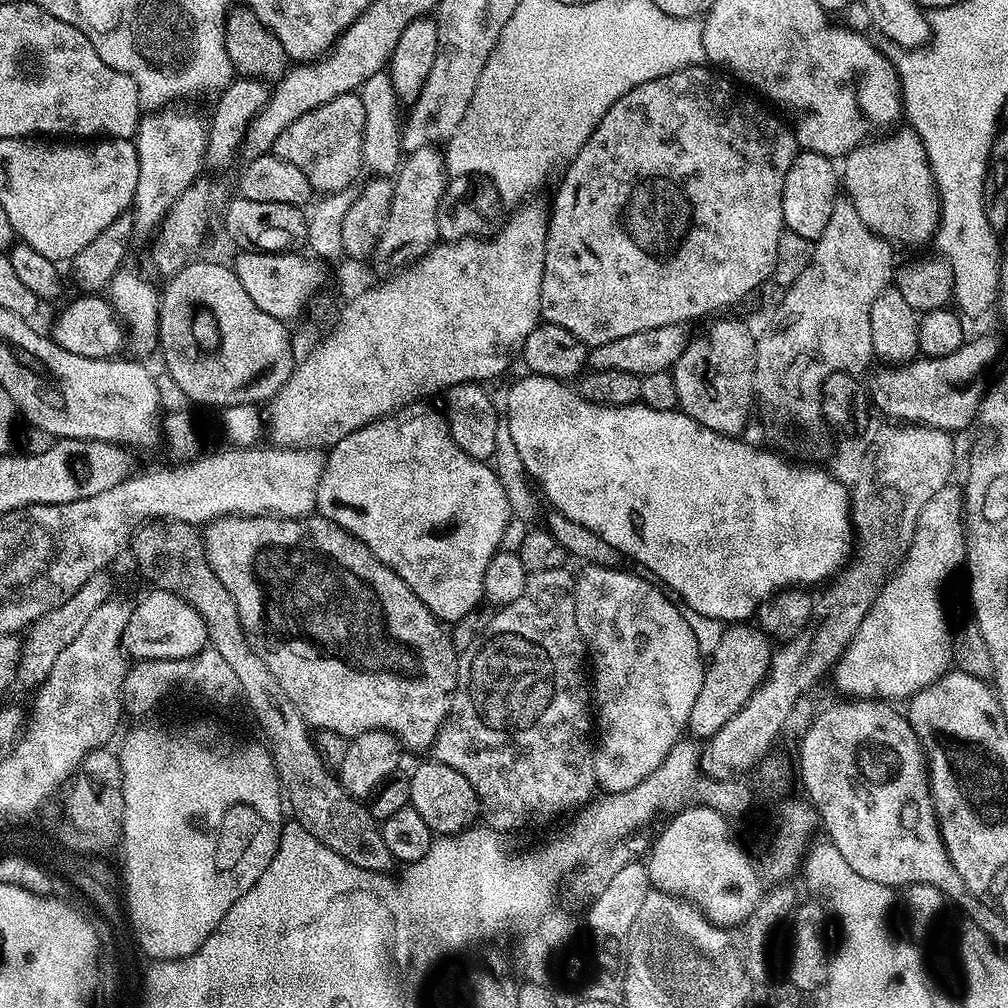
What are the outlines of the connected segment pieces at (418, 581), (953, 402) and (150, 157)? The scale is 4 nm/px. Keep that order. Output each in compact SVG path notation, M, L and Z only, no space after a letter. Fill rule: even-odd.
M428 402L408 404L405 408L383 416L381 420L375 420L354 430L354 434L346 434L346 438L331 445L324 461L322 478L318 482L316 512L330 522L334 522L341 533L358 537L372 551L374 558L378 558L386 566L390 566L390 570L394 574L398 574L398 578L402 578L402 582L406 582L406 586L410 586L414 590L414 594L418 594L418 598L434 613L437 620L449 622L448 620L466 619L479 604L482 604L484 579L488 573L488 567L494 554L501 551L503 544L500 543L503 542L504 535L508 532L508 523L513 523L514 517L510 502L507 501L506 490L503 489L502 482L496 476L496 469L485 461L470 458L470 454L466 454L466 450L459 448L450 434L450 426L445 413L439 407L437 407L438 409L431 408L430 405L431 403Z
M976 336L965 339L964 345L954 354L946 354L942 358L924 356L909 360L907 364L895 366L880 366L872 376L872 404L884 416L889 416L889 421L900 424L920 424L924 428L941 428L944 432L959 434L976 417L981 393L976 392L976 375L984 372L996 360L1000 352L1000 344L992 336Z
M169 106L159 110L152 110L141 119L140 129L134 137L136 153L138 154L138 186L134 201L134 219L137 225L159 225L165 214L178 202L187 188L201 175L200 167L205 167L204 155L208 149L208 129L205 121L199 120L192 112L187 112L184 106Z

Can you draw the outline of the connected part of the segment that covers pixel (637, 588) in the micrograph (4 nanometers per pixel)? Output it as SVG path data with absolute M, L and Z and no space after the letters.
M588 564L580 569L582 569L581 572L575 573L576 617L578 618L578 630L590 653L590 668L594 673L594 724L598 729L598 743L594 748L596 782L608 794L634 790L634 786L638 786L643 780L650 778L650 774L654 774L654 770L658 770L658 766L662 766L662 762L670 754L670 750L685 735L690 709L694 707L694 702L698 699L698 690L702 690L706 660L700 653L699 642L694 638L694 631L690 628L690 623L682 618L678 608L664 596L659 587L644 580L636 572L623 572L624 568L620 566L607 568L605 565Z

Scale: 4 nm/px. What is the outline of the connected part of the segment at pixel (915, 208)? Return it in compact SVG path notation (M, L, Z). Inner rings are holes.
M910 126L903 127L897 127L879 138L869 138L843 157L842 188L854 210L858 210L858 218L862 218L862 222L866 222L872 232L893 246L901 244L904 248L916 248L927 240L929 243L940 227L940 195L936 193L936 180L932 177L922 140Z

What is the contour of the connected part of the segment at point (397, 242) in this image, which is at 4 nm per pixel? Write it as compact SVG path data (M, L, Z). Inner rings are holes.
M433 146L416 150L403 157L399 171L392 180L390 214L376 243L374 260L384 268L404 270L438 243L438 206L450 177L444 166L444 154Z

